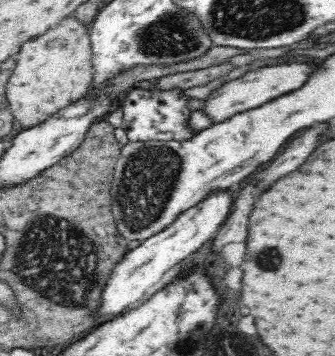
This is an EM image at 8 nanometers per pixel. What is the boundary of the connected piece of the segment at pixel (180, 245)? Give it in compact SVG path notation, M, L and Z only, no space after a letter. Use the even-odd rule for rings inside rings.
M231 188L211 190L201 201L180 211L163 231L144 239L138 247L127 252L113 268L105 285L103 305L100 311L97 311L97 315L105 320L105 315L120 314L129 304L141 301L143 295L159 282L164 273L212 239L212 235L217 233L218 227L228 218L227 215L230 215L231 205L233 205Z

